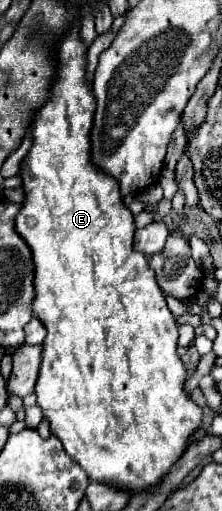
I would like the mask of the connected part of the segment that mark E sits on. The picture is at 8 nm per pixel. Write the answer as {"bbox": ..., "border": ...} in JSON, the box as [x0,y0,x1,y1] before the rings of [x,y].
{"bbox":[16,20,204,494],"border":[[[80,20],[72,24],[68,30],[68,36],[60,40],[58,50],[56,50],[56,60],[58,60],[58,72],[56,72],[56,84],[52,86],[52,96],[50,100],[36,112],[34,122],[32,122],[32,136],[34,144],[30,152],[24,158],[24,164],[20,166],[20,174],[24,178],[24,190],[26,190],[26,200],[22,204],[20,214],[16,216],[16,230],[18,234],[28,242],[32,248],[34,264],[36,264],[36,298],[34,298],[34,314],[40,318],[40,322],[46,326],[48,334],[42,344],[44,354],[42,354],[42,366],[40,366],[40,376],[36,384],[36,396],[38,396],[38,406],[44,412],[44,418],[48,418],[52,432],[60,438],[64,444],[66,454],[88,474],[88,480],[100,482],[114,486],[118,490],[124,490],[128,494],[140,494],[146,492],[162,482],[162,478],[170,472],[172,464],[180,460],[180,456],[186,452],[190,438],[196,430],[202,428],[202,418],[204,410],[192,400],[192,396],[184,390],[184,380],[186,380],[186,368],[178,356],[178,326],[170,310],[166,308],[164,302],[164,292],[160,290],[156,282],[154,270],[150,270],[148,260],[140,256],[140,252],[132,252],[132,242],[134,242],[134,218],[128,208],[122,204],[120,188],[116,186],[116,180],[110,176],[104,176],[102,172],[96,172],[88,160],[88,148],[90,148],[90,128],[92,128],[92,114],[94,114],[94,94],[92,88],[84,82],[86,74],[86,46],[80,40]]]}

